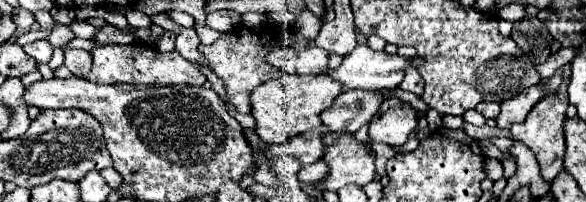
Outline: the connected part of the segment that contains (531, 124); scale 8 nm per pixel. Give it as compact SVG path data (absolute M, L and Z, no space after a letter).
M566 64L562 68L564 72L564 78L562 78L562 84L558 88L556 94L552 94L552 98L544 98L544 102L538 102L534 108L532 108L532 114L528 114L526 122L524 124L514 124L510 128L512 132L512 138L516 142L522 142L524 146L528 146L538 164L540 164L540 176L546 180L546 182L552 182L558 172L562 170L562 156L564 156L564 120L566 120L566 108L568 108L568 96L566 96L566 86L570 82L570 64Z

